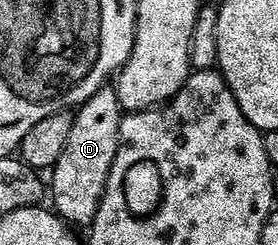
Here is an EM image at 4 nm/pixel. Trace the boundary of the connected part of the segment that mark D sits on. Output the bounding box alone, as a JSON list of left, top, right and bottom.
[50,83,122,226]

